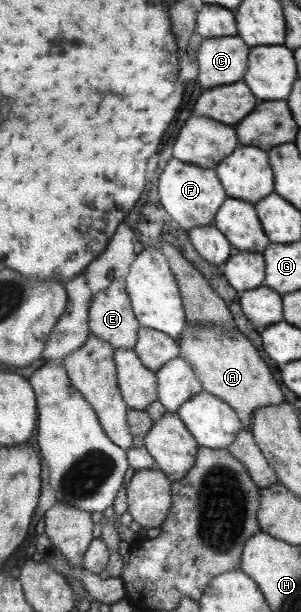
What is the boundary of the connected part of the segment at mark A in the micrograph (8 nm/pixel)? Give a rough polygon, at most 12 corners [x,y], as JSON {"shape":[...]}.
{"shape":[[184,327],[179,355],[243,429],[284,393],[248,337]]}

